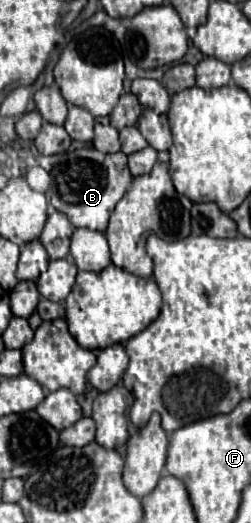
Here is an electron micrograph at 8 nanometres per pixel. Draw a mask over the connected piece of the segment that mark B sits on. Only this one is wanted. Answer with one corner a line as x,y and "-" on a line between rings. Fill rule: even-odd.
87,146
65,152
61,156
61,162
51,170
51,186
45,196
59,212
69,218
73,226
85,226
89,230
105,232
115,204
125,196
131,180
133,176
127,168
127,156
123,152
101,154
93,146

